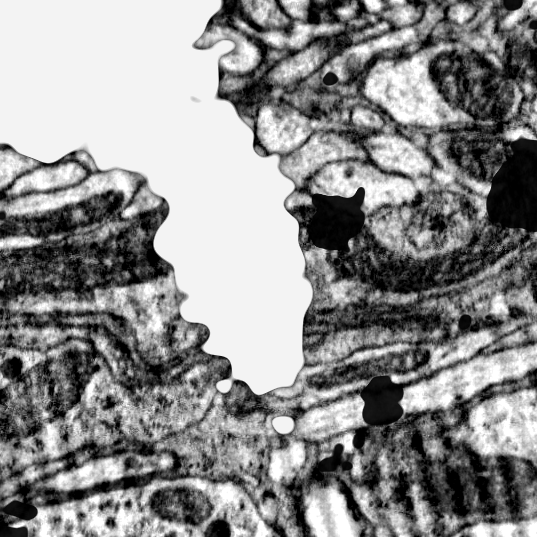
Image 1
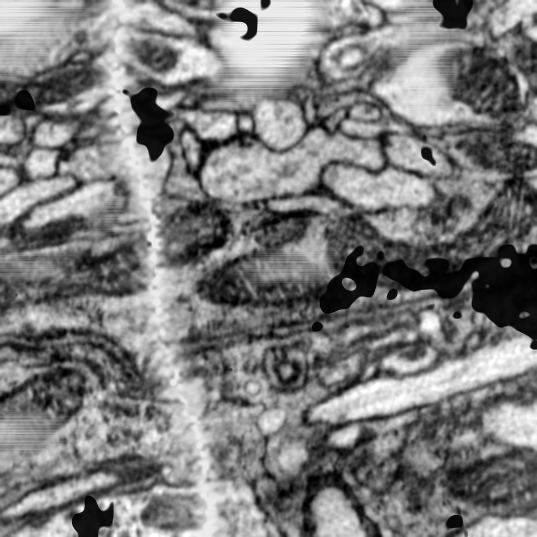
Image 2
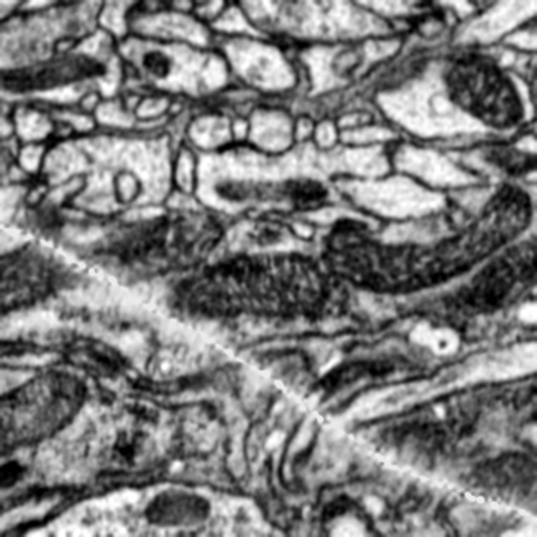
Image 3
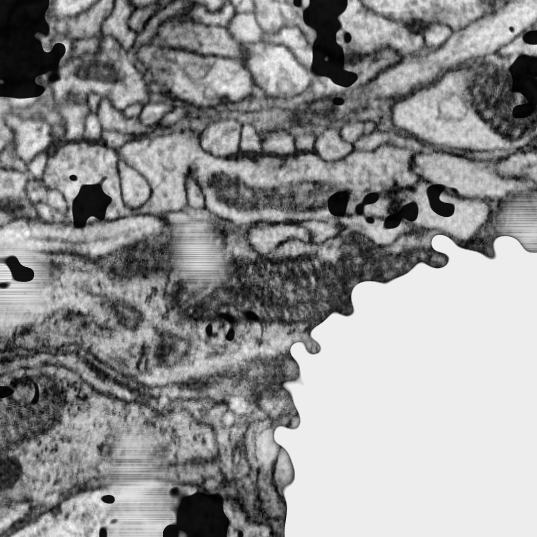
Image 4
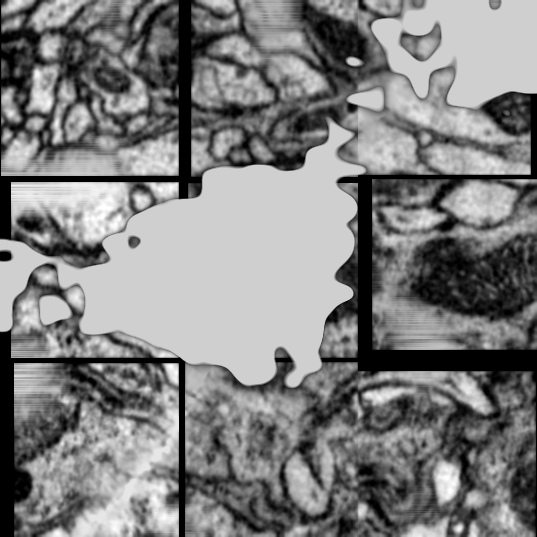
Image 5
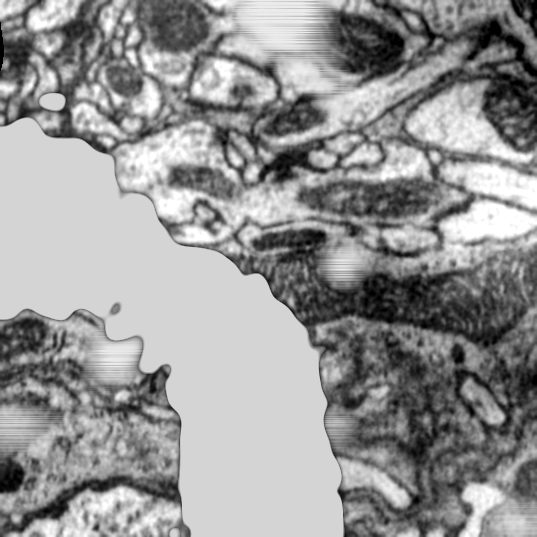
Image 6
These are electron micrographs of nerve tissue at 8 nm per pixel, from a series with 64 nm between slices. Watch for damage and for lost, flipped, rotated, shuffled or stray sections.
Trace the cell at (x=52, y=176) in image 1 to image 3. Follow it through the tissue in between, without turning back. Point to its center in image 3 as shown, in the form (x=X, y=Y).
(x=0, y=204)

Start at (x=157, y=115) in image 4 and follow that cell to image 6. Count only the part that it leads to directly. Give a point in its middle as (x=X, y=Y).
(x=132, y=125)

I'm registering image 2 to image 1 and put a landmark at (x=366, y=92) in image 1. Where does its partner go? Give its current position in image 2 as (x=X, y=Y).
(x=365, y=85)

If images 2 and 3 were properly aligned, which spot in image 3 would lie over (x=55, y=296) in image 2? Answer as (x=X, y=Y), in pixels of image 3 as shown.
(x=62, y=292)

